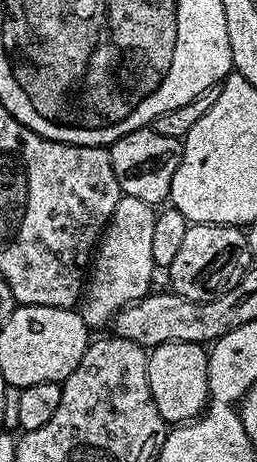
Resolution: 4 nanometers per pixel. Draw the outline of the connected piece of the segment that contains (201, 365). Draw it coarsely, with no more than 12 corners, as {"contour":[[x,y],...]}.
{"contour":[[161,343],[147,354],[153,403],[168,423],[206,410],[208,350]]}

